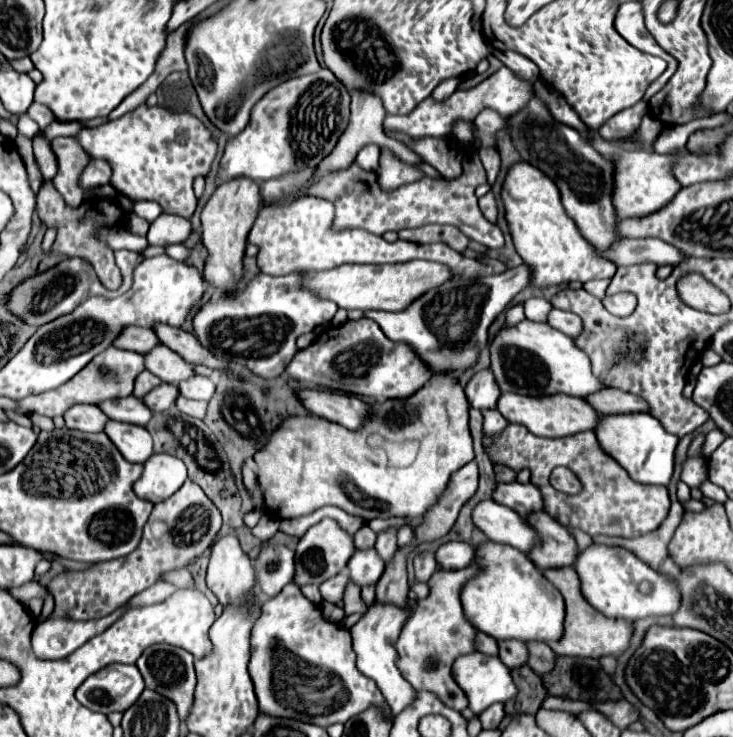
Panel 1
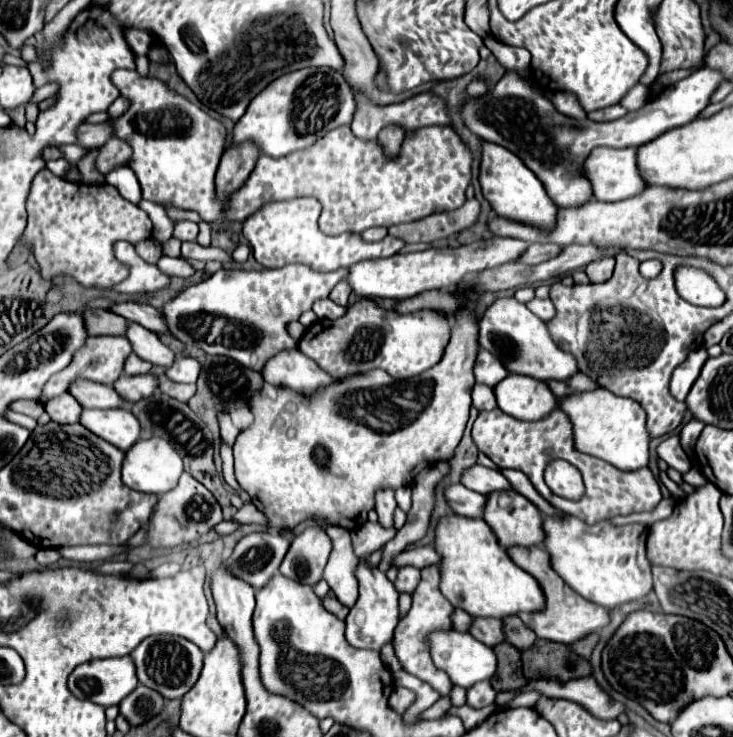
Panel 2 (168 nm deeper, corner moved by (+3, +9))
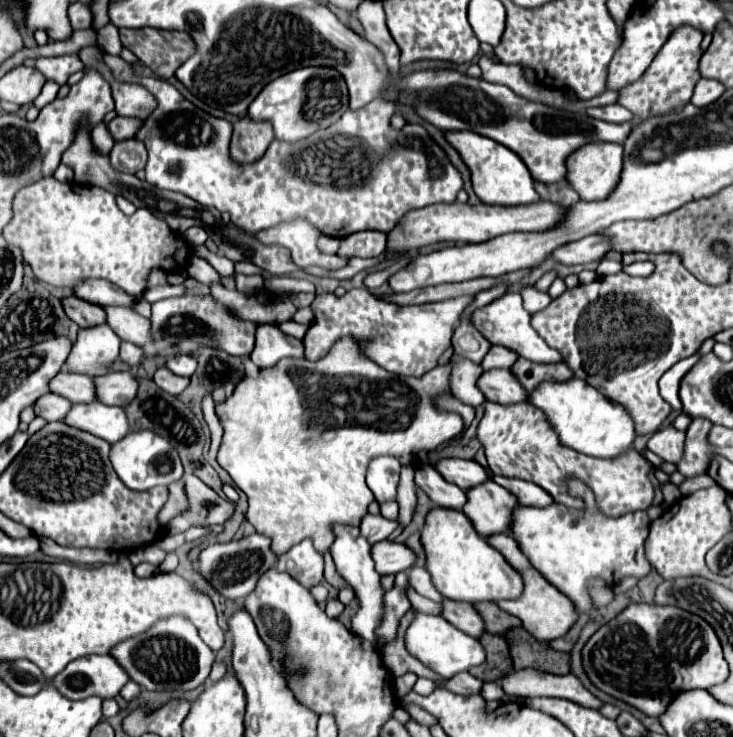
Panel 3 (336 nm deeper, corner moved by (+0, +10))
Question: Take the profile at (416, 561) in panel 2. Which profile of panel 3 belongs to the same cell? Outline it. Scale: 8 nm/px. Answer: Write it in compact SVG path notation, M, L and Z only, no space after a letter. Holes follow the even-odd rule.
M383 540L371 546L371 558L379 574L397 574L409 570L415 562L415 554L405 546L391 540Z

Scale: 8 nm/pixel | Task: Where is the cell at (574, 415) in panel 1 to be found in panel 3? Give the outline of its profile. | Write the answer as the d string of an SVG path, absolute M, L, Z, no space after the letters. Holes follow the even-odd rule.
M489 370L479 376L477 386L483 390L487 402L517 404L527 400L527 390L517 382L509 370Z

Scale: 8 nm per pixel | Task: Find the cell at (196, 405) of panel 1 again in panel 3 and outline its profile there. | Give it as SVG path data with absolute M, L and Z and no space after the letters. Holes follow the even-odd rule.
M161 366L161 368L157 368L157 372L153 374L153 382L155 382L161 390L177 396L177 394L181 394L181 392L187 388L189 378L177 376L177 374L173 374L173 372L169 372L167 368Z

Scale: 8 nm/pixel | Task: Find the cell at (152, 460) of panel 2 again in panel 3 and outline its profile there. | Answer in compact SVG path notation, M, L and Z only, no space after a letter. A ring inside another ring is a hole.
M151 430L131 432L127 434L127 438L111 444L109 460L119 480L131 490L149 490L155 486L169 486L171 482L183 476L183 466L177 450L165 438L159 438L159 434Z

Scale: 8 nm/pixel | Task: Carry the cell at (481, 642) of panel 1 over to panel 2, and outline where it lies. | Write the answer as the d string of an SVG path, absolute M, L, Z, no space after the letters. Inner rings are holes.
M454 609L454 613L452 613L452 625L454 625L454 629L458 629L462 633L468 633L468 627L472 627L472 617L466 611Z

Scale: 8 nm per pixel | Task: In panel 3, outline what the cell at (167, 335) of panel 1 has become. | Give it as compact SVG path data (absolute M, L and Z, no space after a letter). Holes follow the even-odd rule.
M87 278L87 282L81 282L79 286L75 286L73 290L79 298L91 302L91 304L97 304L97 306L105 306L105 304L113 304L113 306L131 306L133 298L119 290L115 284L107 282L107 280L93 280L93 278Z

